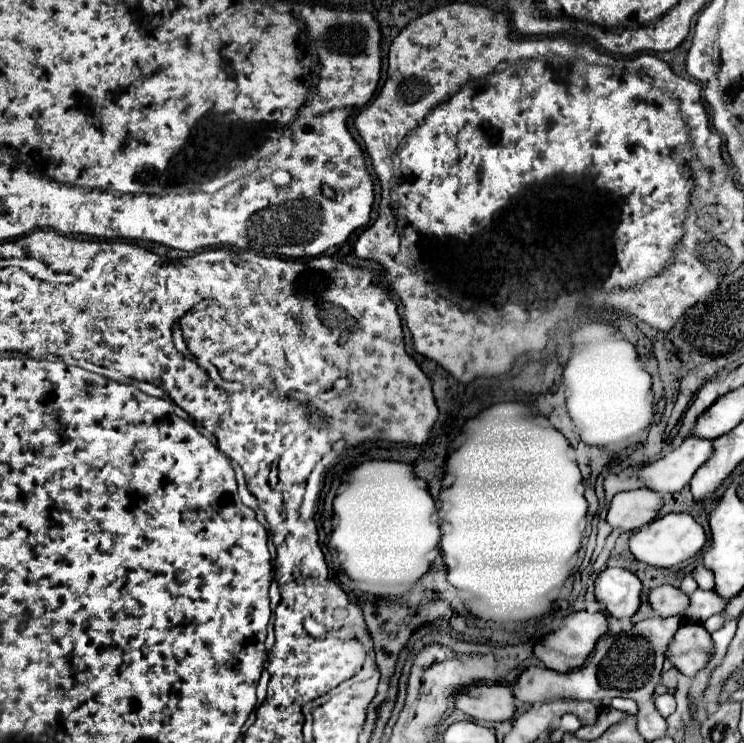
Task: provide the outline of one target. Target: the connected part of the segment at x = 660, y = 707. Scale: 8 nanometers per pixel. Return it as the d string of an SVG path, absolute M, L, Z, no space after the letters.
M663 694L655 698L655 708L663 718L669 718L675 712L675 698L671 694Z

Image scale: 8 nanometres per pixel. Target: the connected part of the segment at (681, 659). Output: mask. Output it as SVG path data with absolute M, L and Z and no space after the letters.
M681 624L667 648L667 660L685 676L701 670L711 654L713 642L701 624Z

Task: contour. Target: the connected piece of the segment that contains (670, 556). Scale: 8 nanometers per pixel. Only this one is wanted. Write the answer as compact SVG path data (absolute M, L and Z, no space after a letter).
M671 512L661 518L655 518L653 522L645 524L637 532L633 532L629 538L629 548L631 548L631 554L639 562L645 562L651 566L661 566L661 568L671 568L671 566L695 556L705 546L705 542L707 542L705 530L693 520L693 516L689 516L685 512L681 512L681 514Z

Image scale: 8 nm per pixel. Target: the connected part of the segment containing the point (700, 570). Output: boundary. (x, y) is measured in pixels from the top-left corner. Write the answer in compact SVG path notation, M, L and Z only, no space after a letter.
M699 564L699 566L693 570L693 578L695 578L695 582L699 584L701 590L711 590L711 588L713 588L711 572L709 572L709 568L705 568L703 564Z

